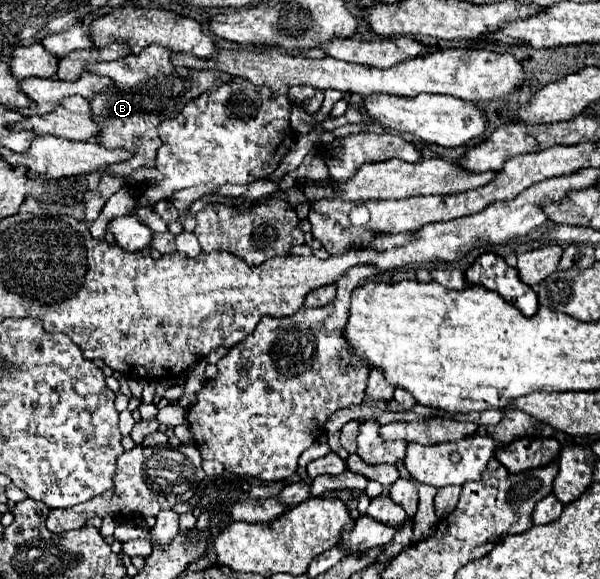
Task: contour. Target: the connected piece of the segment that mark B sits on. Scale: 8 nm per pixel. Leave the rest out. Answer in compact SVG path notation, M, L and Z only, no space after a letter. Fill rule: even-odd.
M161 44L147 46L141 54L131 54L127 58L115 62L97 62L91 64L93 74L109 76L115 86L97 94L91 102L93 118L101 126L101 140L105 148L125 148L133 150L135 156L127 162L109 166L103 174L109 176L131 176L137 168L155 166L155 152L161 146L161 140L153 140L153 132L157 126L177 116L189 100L201 96L207 90L207 70L191 70L183 66L171 64L171 50Z

